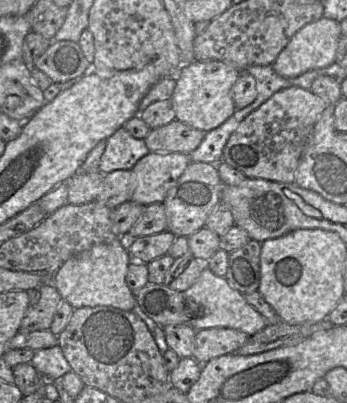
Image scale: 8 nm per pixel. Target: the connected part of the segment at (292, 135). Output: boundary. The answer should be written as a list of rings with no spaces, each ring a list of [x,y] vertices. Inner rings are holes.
[[[292,86],[275,92],[268,100],[266,100],[259,108],[251,112],[238,126],[238,128],[231,134],[228,139],[222,155],[222,161],[226,162],[229,166],[235,168],[236,170],[242,172],[247,178],[260,178],[275,182],[283,183],[294,183],[296,177],[296,171],[300,163],[301,156],[303,154],[306,142],[310,135],[310,132],[318,121],[319,117],[323,111],[330,106],[324,99],[319,95],[313,93],[310,89],[303,89],[300,87]]]

